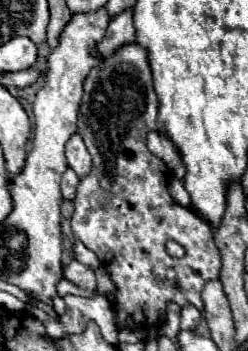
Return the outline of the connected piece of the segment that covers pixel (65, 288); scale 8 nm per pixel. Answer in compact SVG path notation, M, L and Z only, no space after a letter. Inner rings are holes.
M60 282L58 284L58 294L60 296L66 296L66 294L74 294L86 298L92 298L95 295L95 291L84 290L83 288L78 288L78 286L74 284L70 284L70 282Z

